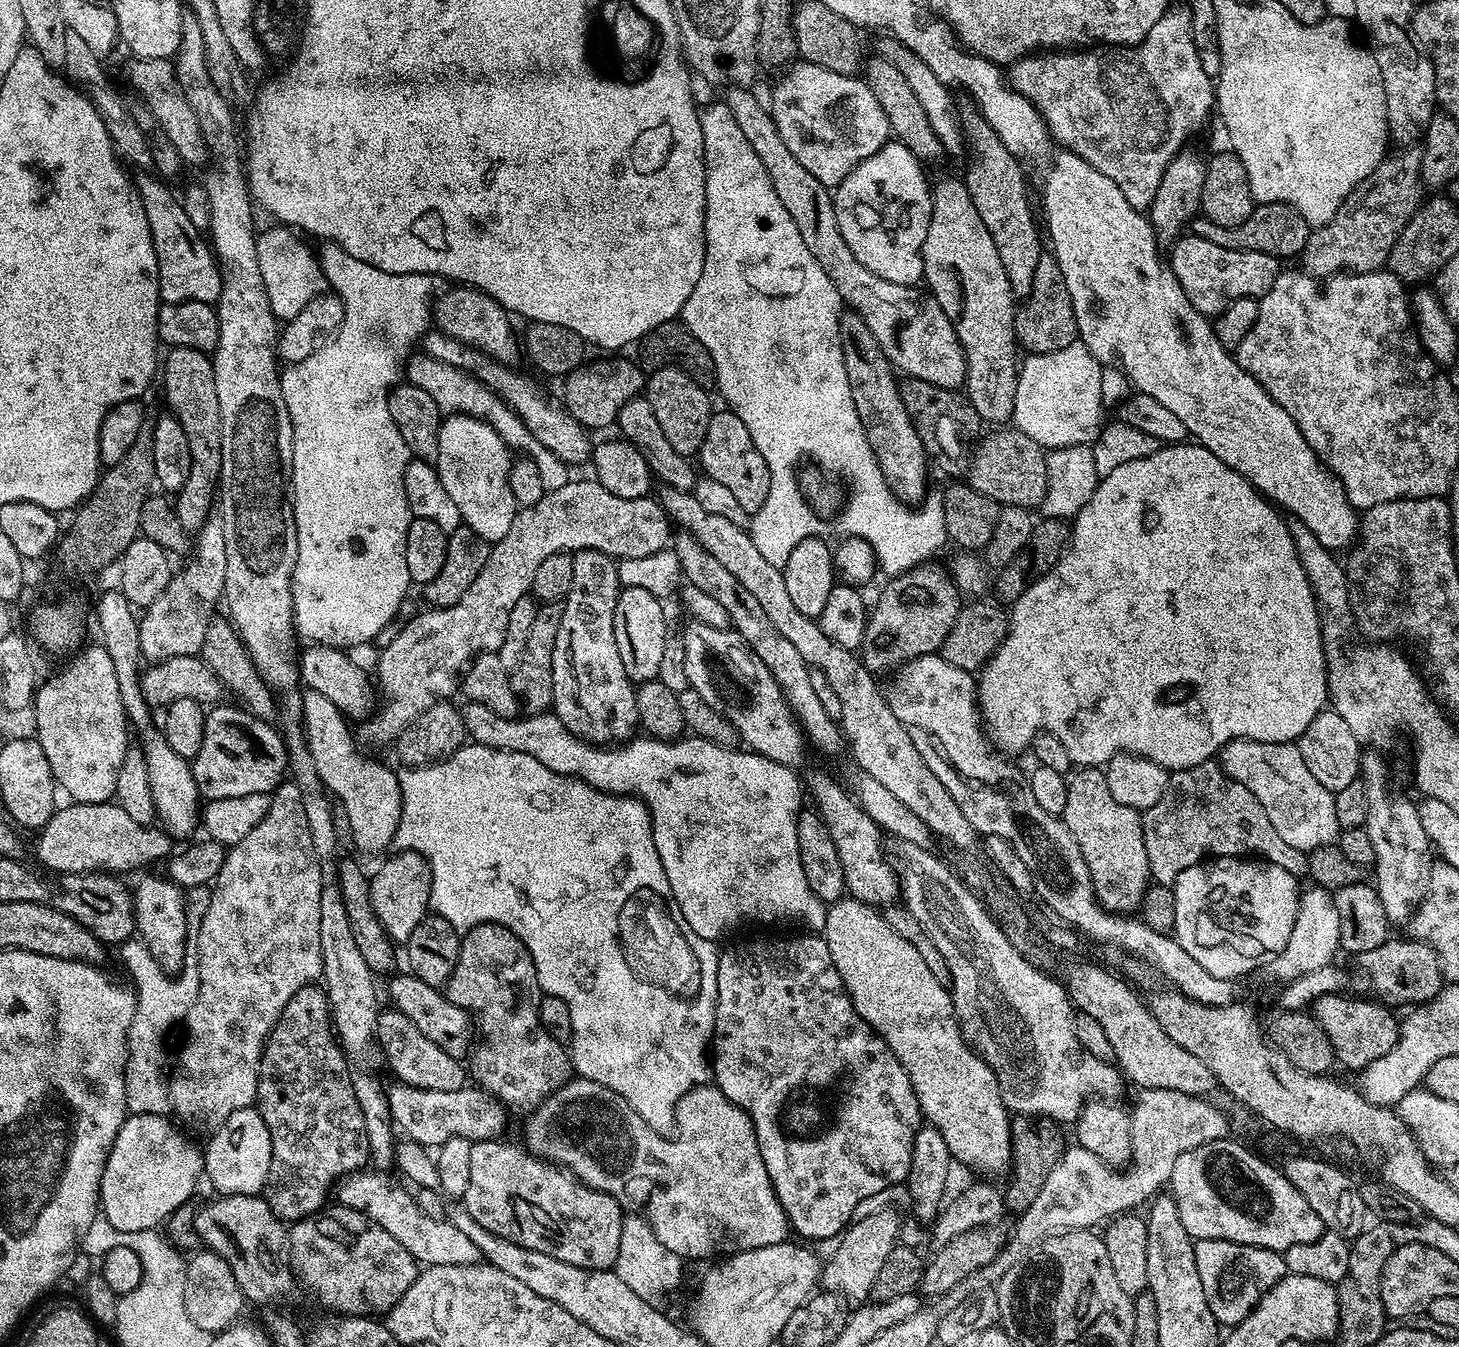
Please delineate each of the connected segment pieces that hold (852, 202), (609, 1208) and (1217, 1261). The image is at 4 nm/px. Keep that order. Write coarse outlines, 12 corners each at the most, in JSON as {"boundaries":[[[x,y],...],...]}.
{"boundaries":[[[889,142],[834,189],[838,230],[913,286],[932,213],[925,165]],[[508,1139],[477,1140],[474,1222],[570,1266],[615,1269],[610,1194]],[[1195,1241],[1217,1325],[1242,1322],[1289,1275],[1281,1253]]]}

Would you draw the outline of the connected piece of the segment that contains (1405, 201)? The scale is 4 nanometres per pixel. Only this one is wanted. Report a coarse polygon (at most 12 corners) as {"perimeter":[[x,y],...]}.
{"perimeter":[[1421,149],[1385,155],[1311,233],[1303,271],[1374,272],[1420,209]]}

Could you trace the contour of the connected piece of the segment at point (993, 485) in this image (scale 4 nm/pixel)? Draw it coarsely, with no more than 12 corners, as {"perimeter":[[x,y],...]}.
{"perimeter":[[1015,428],[975,445],[966,482],[997,504],[1041,507],[1047,453]]}

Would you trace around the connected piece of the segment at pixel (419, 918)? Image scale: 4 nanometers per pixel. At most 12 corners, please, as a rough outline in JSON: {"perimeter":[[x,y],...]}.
{"perimeter":[[397,851],[371,877],[388,939],[406,942],[429,915],[432,871]]}

